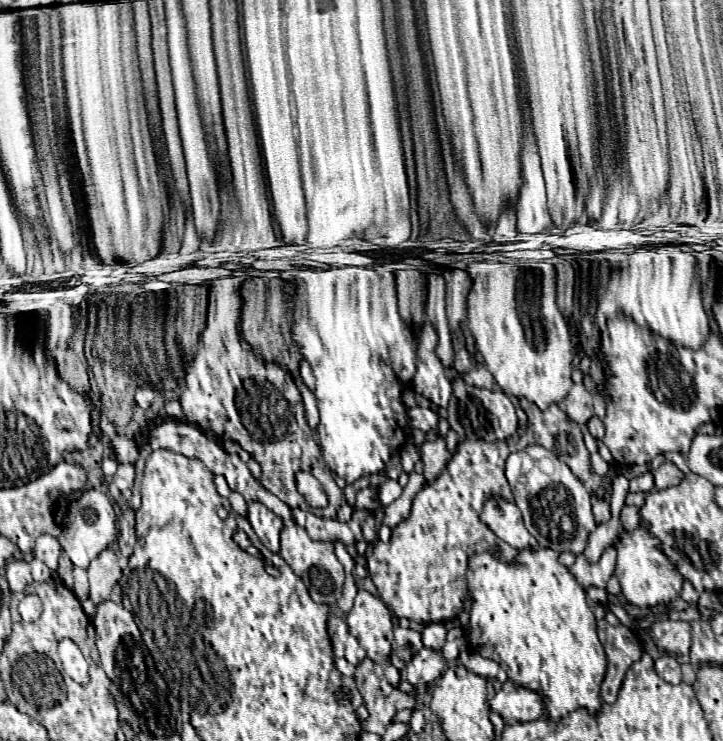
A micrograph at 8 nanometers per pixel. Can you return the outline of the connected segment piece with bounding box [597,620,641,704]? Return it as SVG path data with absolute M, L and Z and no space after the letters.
M605 620L597 622L599 640L607 652L607 674L601 684L601 698L607 704L617 702L617 694L629 672L631 664L641 660L641 644L639 638L623 624L609 626Z

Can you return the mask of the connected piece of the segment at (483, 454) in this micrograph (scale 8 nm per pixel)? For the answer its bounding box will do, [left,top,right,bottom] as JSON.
[369,440,515,624]

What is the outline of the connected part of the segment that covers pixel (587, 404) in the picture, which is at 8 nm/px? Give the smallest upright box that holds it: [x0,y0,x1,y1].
[559,384,595,424]

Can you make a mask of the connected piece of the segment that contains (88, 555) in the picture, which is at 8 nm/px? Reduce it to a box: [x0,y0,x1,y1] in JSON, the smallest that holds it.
[61,490,117,568]

